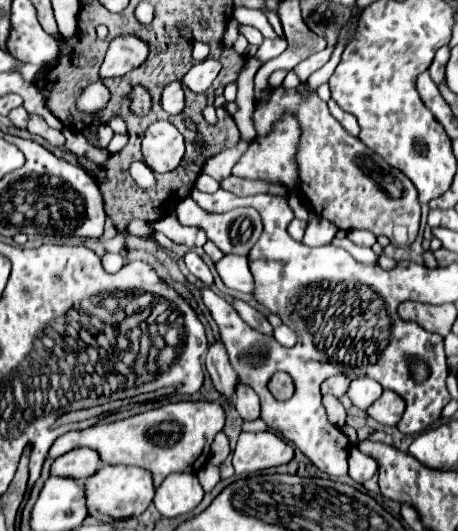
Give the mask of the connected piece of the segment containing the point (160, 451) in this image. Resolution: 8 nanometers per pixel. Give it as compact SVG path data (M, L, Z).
M174 402L162 408L136 414L126 420L96 424L86 430L76 430L54 440L48 456L56 460L58 456L74 448L94 448L104 464L126 464L140 466L152 472L154 486L160 486L162 480L172 472L196 472L198 464L204 458L208 444L224 428L226 412L220 402Z

